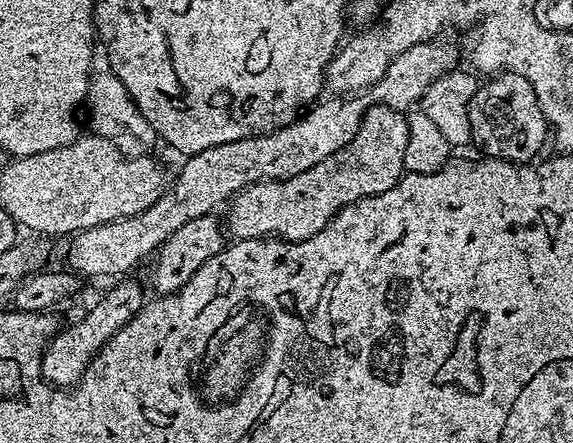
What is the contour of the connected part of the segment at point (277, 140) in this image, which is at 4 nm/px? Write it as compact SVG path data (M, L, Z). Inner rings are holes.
M436 38L409 46L405 54L389 62L385 74L377 78L377 82L373 82L373 86L369 86L365 92L327 98L331 99L327 101L324 99L306 109L298 120L281 130L241 138L237 142L225 142L221 146L201 150L196 156L186 157L175 185L172 188L170 185L145 211L74 233L69 240L71 245L67 248L66 267L83 278L122 277L130 273L127 272L130 268L137 267L147 255L148 259L158 250L171 237L173 230L181 230L181 226L185 226L185 222L193 222L193 218L212 215L219 210L215 208L222 209L249 185L264 184L267 180L288 180L297 174L305 174L305 170L313 170L317 162L325 162L325 158L337 154L346 144L353 142L371 105L389 106L401 113L414 109L435 81L443 79L448 72L456 71L459 52L443 39Z

